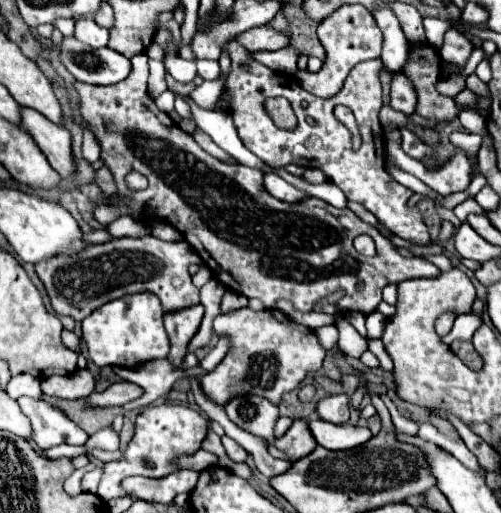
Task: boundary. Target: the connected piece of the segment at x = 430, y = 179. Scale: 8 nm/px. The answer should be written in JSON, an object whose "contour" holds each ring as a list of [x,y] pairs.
{"contour":[[[398,132],[386,134],[386,154],[388,154],[388,160],[398,164],[404,172],[416,176],[428,188],[432,188],[442,196],[462,192],[468,188],[472,170],[466,154],[454,154],[446,164],[438,168],[426,168],[420,160],[414,160],[408,154],[404,154],[398,140],[400,140]]]}

